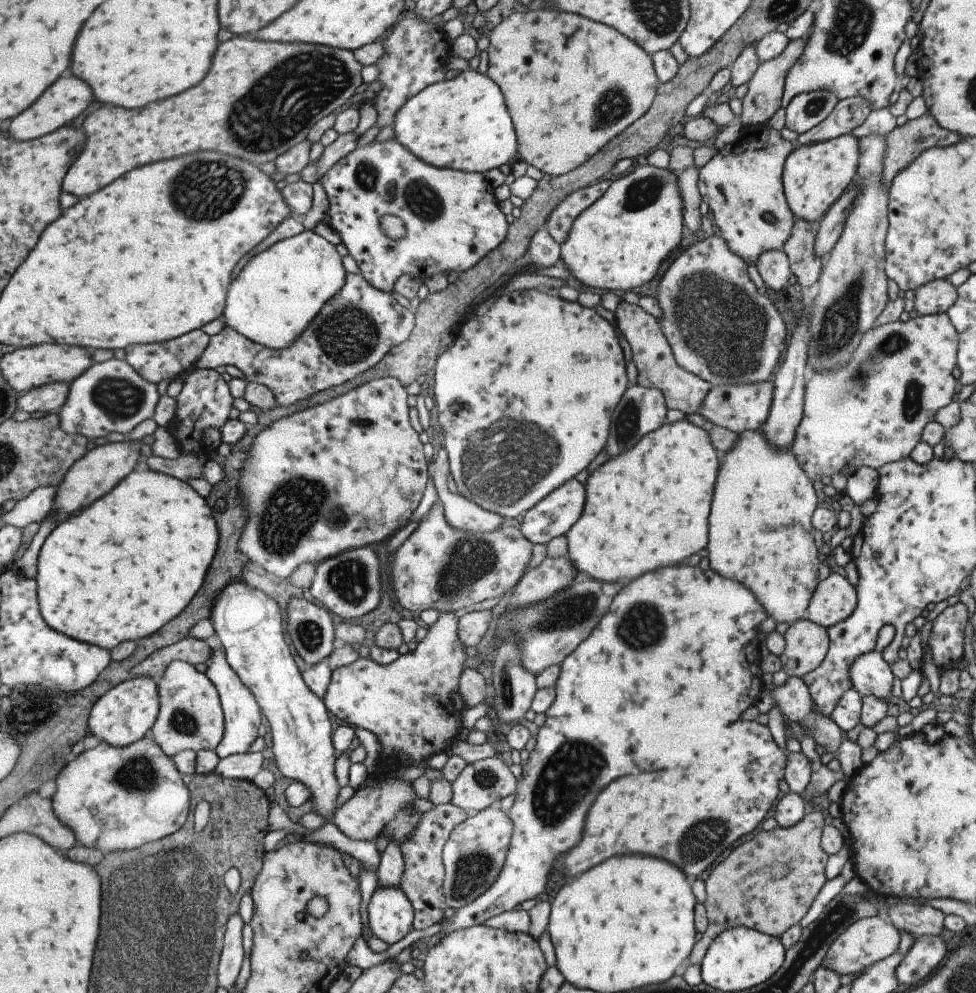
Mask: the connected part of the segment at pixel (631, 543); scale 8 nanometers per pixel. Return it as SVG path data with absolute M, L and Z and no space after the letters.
M683 418L678 422L668 424L665 422L659 426L654 432L645 434L638 442L623 454L619 454L614 458L606 460L597 468L585 482L584 486L584 506L581 517L573 524L573 527L564 535L567 544L567 555L573 568L577 570L580 577L593 578L600 582L621 581L625 583L633 581L633 578L655 570L657 566L673 566L679 564L681 560L685 560L687 556L699 552L701 548L707 546L707 514L709 514L709 500L711 500L711 492L713 492L713 482L715 482L715 472L718 470L718 460L720 453L715 451L708 440L708 434L705 430L689 424Z

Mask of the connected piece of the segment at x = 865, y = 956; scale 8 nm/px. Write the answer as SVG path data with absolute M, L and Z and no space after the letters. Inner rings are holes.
M879 916L864 917L853 921L837 936L828 947L825 957L821 960L822 968L835 972L838 977L859 975L874 963L881 961L897 951L900 933Z

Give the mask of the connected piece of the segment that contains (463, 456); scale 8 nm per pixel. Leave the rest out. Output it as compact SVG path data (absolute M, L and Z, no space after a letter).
M531 289L493 297L482 306L489 310L481 316L467 319L456 338L446 339L447 342L436 359L433 372L435 378L432 388L435 398L432 416L440 424L444 436L442 448L447 456L450 475L457 486L457 493L484 510L502 518L515 519L519 514L523 515L538 504L539 500L555 491L561 484L567 483L567 480L573 479L581 470L586 469L597 454L604 450L610 431L610 417L627 389L626 362L613 326L597 316L593 309L583 308L577 302L567 302L557 296L547 296L543 292Z

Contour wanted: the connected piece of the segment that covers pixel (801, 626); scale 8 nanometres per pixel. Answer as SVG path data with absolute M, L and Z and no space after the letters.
M805 618L789 624L782 636L785 646L779 661L787 677L803 677L817 668L827 653L827 629Z

